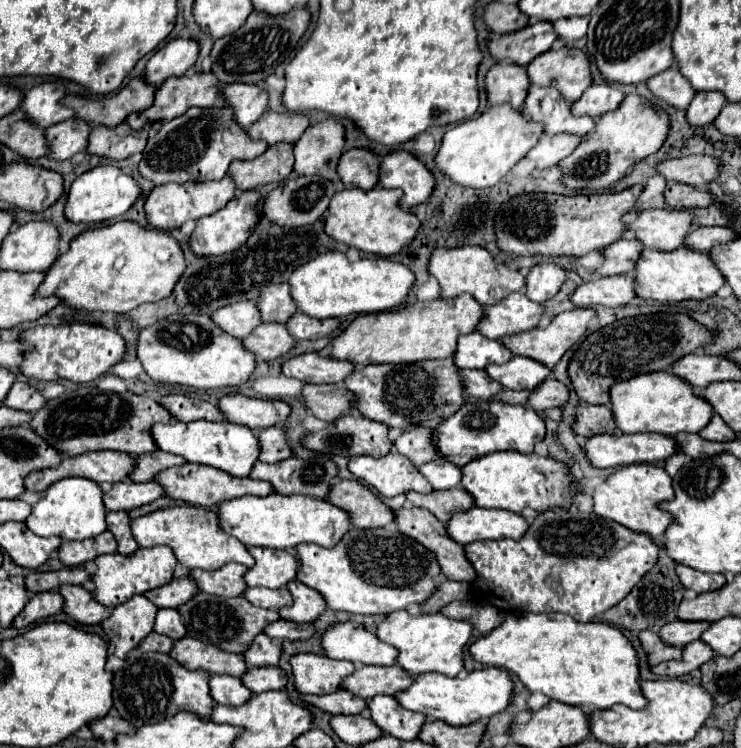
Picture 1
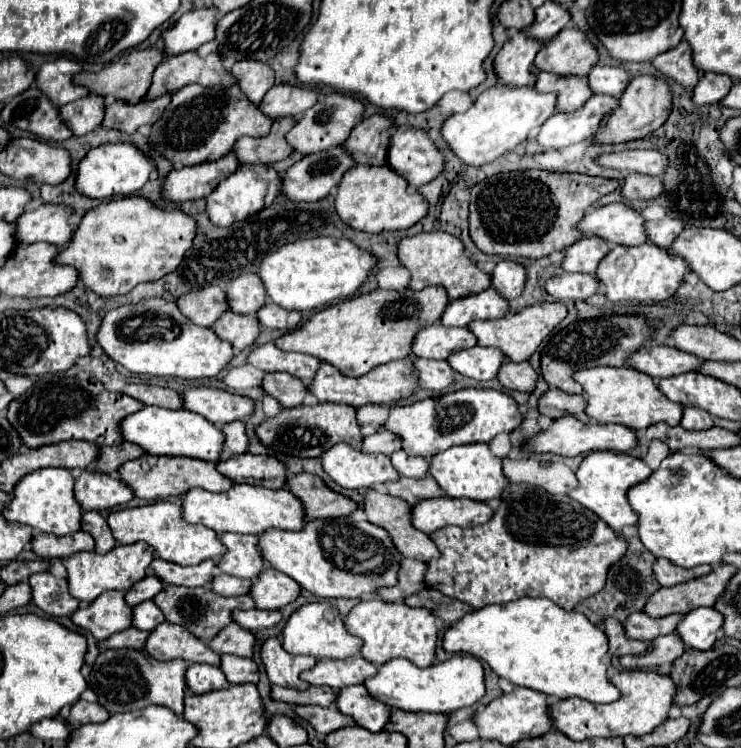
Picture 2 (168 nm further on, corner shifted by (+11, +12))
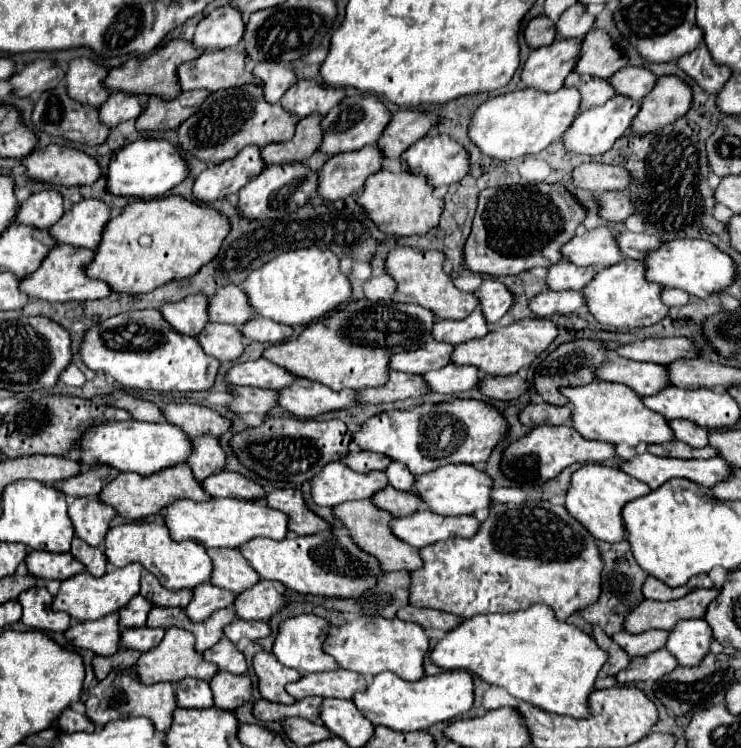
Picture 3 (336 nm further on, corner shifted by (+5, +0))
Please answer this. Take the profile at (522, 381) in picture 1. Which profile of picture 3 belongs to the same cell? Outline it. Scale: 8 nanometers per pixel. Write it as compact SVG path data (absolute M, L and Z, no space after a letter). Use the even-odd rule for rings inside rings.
M449 364L441 370L431 370L431 372L423 374L431 392L441 392L441 394L473 390L481 384L483 376L485 376L485 372L479 372L477 368L457 366L457 364Z

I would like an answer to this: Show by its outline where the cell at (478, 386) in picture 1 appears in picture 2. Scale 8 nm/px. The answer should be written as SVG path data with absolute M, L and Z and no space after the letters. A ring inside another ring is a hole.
M417 358L413 362L413 366L417 370L417 384L419 384L419 388L443 392L445 388L449 388L455 382L455 372L449 368L449 364L445 364L441 360Z

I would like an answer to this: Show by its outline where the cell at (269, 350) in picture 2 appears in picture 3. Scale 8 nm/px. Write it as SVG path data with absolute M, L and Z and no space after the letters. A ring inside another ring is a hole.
M259 358L259 360L253 360L253 362L241 362L241 364L235 364L229 372L227 372L227 380L241 380L241 382L231 382L231 384L235 384L235 386L255 386L255 388L271 388L271 390L283 390L283 388L287 388L287 384L293 384L295 380L299 380L299 378L295 378L295 376L291 376L291 372L287 372L285 368L279 368L279 366L275 366L273 362L269 362L267 358Z

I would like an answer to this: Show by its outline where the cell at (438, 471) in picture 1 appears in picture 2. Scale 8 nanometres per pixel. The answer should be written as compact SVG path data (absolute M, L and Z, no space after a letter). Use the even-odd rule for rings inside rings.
M397 450L391 454L391 464L401 476L407 476L407 478L425 478L429 468L429 460L407 456L403 450Z

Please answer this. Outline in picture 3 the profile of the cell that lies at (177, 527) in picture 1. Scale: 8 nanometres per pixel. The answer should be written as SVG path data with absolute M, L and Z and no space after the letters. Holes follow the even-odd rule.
M123 524L115 526L107 532L105 538L105 556L115 566L127 566L131 562L141 562L151 574L159 578L165 588L179 590L179 588L195 588L211 578L211 558L207 550L199 542L175 542L169 534L165 524Z

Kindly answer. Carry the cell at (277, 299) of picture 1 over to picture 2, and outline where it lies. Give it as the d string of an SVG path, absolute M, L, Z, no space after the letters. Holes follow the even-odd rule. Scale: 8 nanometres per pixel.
M245 274L229 282L225 290L225 298L231 312L253 316L257 308L265 304L265 290L261 288L261 280L257 280L257 276Z

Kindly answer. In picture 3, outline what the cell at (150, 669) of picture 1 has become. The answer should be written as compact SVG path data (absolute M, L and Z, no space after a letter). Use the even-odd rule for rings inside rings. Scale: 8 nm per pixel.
M133 670L111 672L107 678L95 682L95 686L89 690L85 704L87 704L89 720L97 726L105 726L111 720L145 716L155 724L155 728L159 732L167 732L167 728L171 728L171 712L175 712L175 708L177 708L175 706L175 688L171 682L143 684L143 682L139 682L139 678Z

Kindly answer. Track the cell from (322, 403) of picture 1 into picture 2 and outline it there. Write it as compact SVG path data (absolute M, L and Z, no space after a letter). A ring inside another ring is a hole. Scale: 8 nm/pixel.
M265 374L263 376L263 384L261 384L263 392L273 396L281 406L285 408L293 408L293 406L301 406L303 396L307 392L307 386L301 380L293 380L293 376L289 374Z

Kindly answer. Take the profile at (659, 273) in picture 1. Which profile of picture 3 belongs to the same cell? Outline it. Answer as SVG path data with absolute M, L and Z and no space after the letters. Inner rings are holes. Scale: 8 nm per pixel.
M623 260L619 264L601 268L595 274L595 278L583 288L587 308L597 318L597 322L605 326L615 326L619 330L653 326L659 320L663 320L669 312L669 306L663 304L661 292L663 292L661 284L651 284L643 276L643 262L639 260Z

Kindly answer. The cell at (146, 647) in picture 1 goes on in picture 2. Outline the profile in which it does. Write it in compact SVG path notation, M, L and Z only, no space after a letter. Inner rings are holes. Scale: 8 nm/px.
M127 628L127 630L121 630L113 636L109 636L107 640L103 642L97 642L97 648L99 650L107 650L107 648L135 648L135 650L141 650L145 640L147 640L149 632L141 632L137 628Z

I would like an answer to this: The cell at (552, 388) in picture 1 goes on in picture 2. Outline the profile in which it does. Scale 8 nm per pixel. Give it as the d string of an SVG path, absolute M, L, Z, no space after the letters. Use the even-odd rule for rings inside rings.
M505 360L501 364L501 370L497 374L497 380L501 386L509 390L521 390L521 392L531 392L537 382L537 372L531 368L529 362L509 362Z

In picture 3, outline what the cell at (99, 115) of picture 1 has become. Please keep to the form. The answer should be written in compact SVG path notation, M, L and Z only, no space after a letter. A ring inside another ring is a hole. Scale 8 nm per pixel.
M171 40L169 44L161 46L159 52L153 52L151 56L145 56L143 60L139 58L129 58L123 66L113 68L109 76L105 78L105 88L111 92L127 92L127 94L137 94L137 96L159 96L163 100L171 100L179 96L181 88L177 84L177 68L179 64L187 60L195 60L201 52L197 52L191 42L187 40Z

